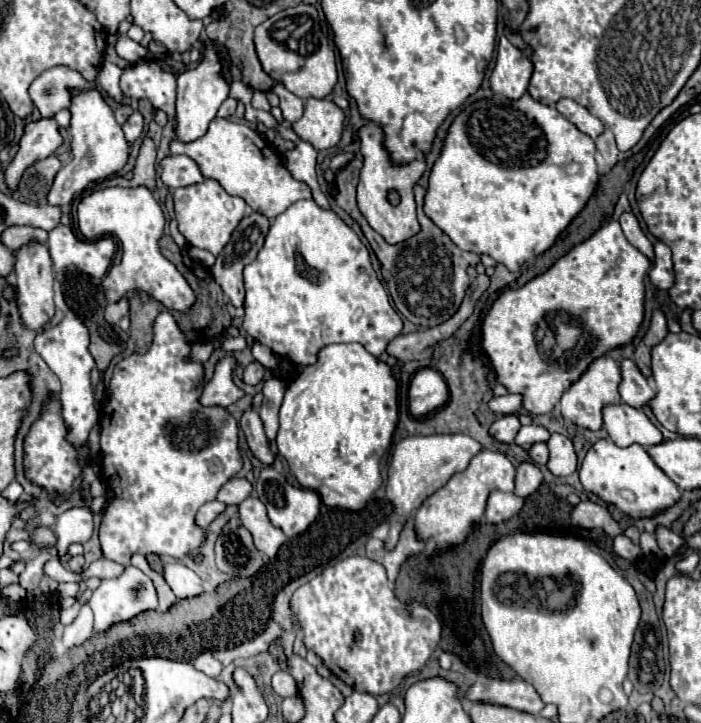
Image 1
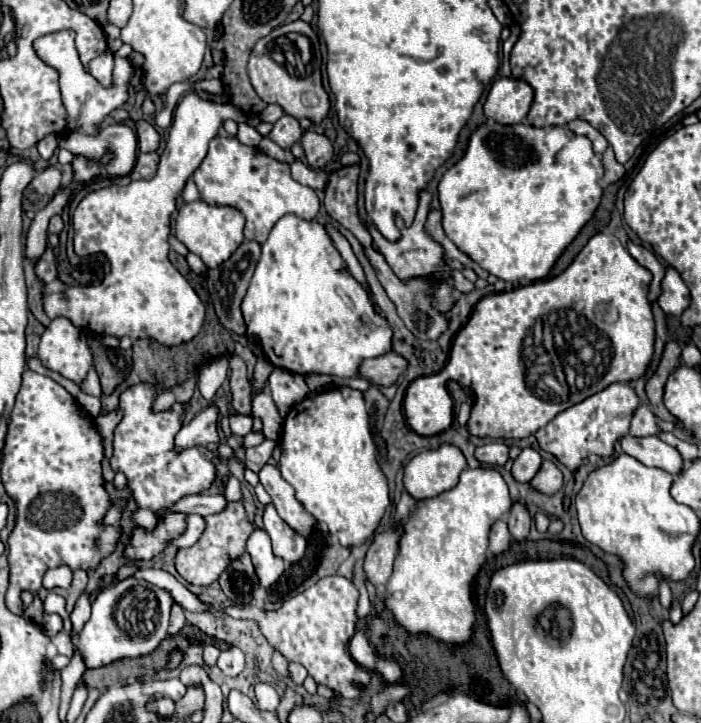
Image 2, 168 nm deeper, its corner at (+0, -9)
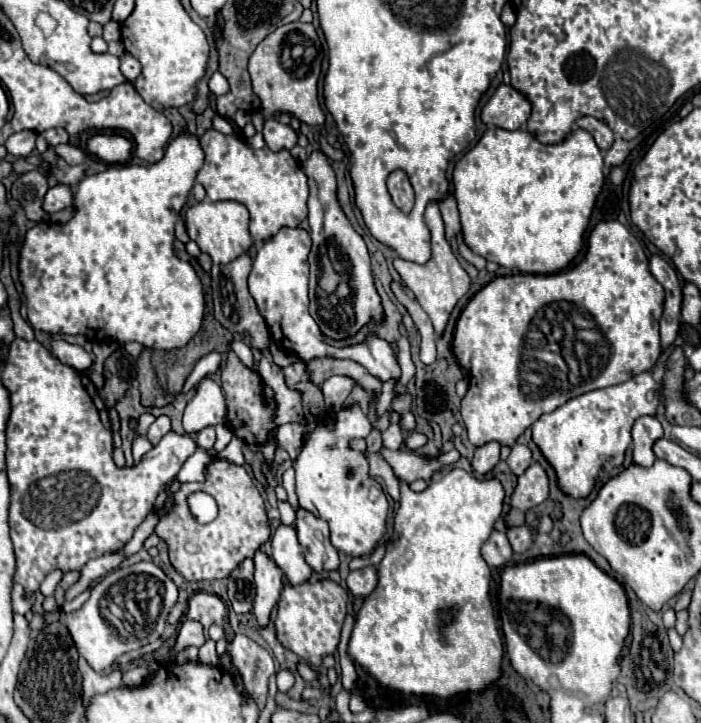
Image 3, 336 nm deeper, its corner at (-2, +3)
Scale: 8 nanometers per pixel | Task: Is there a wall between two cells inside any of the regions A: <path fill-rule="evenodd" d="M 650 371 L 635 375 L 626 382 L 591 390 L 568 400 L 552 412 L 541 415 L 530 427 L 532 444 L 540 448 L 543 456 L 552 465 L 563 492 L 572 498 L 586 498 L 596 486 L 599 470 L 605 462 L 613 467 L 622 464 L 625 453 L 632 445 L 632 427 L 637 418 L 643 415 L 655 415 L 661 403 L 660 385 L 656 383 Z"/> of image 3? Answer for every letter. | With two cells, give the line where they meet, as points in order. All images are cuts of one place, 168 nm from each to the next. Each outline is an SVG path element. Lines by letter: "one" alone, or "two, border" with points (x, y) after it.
A: one

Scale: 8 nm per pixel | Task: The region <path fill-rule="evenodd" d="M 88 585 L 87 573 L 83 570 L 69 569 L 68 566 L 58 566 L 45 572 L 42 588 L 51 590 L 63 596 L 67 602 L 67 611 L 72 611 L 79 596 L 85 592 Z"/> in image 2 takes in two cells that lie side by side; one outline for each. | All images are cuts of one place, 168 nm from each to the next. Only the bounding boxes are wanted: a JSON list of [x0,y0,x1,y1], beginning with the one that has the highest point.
[[42,566,72,591],[54,570,88,611]]

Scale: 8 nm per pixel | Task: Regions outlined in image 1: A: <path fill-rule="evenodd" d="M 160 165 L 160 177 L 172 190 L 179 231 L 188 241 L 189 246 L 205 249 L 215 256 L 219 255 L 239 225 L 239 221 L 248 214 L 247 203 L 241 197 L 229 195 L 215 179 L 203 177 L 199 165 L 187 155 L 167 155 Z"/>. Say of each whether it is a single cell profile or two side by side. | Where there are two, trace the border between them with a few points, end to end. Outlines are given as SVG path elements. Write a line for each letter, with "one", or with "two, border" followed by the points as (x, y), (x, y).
A: two, border (205, 179), (201, 182), (179, 186), (172, 190)

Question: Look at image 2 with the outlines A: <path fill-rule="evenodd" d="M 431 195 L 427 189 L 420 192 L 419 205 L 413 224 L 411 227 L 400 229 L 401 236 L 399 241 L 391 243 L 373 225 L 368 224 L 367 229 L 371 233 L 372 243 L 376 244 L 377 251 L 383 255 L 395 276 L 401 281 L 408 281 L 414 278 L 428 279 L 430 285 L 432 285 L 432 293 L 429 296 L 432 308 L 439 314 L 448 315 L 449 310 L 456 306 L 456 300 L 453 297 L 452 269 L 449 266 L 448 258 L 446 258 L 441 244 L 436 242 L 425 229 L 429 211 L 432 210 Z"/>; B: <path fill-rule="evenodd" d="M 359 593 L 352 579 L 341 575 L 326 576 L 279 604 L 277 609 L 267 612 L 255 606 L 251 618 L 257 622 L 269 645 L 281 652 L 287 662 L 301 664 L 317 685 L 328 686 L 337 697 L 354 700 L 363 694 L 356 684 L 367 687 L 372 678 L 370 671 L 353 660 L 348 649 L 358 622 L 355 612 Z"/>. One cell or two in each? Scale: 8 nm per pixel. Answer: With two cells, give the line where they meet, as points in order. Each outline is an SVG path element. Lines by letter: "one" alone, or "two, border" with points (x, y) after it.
A: one
B: one

